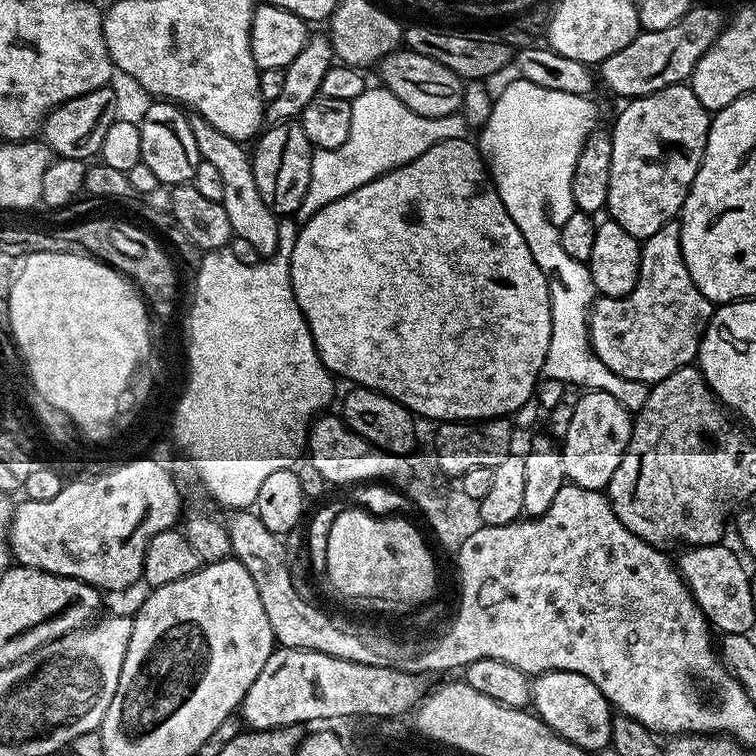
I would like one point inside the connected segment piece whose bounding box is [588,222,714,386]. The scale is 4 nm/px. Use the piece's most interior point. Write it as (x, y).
(645, 335)

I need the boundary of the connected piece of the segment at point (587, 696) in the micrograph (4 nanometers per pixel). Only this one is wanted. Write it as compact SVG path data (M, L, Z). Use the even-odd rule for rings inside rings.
M541 672L531 685L531 707L550 730L574 742L588 754L597 754L611 745L614 709L590 678L573 672Z

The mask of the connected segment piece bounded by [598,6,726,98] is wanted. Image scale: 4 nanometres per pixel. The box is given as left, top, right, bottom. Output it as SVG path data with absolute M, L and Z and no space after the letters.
M694 6L686 18L682 18L682 22L666 30L642 30L634 42L630 42L630 46L622 46L622 50L610 54L610 58L601 60L598 65L599 83L601 80L614 95L623 98L649 96L658 90L666 90L666 86L685 83L698 66L702 54L710 50L725 27L726 16L718 9Z

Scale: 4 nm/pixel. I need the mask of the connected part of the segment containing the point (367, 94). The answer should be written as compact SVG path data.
M369 86L358 98L352 101L350 114L350 135L346 142L334 150L317 148L310 162L310 186L302 206L294 214L297 221L303 222L322 210L330 202L358 190L366 182L386 174L392 168L402 166L418 154L430 150L438 139L438 121L429 116L414 114L410 106L398 102L394 94L383 86Z

